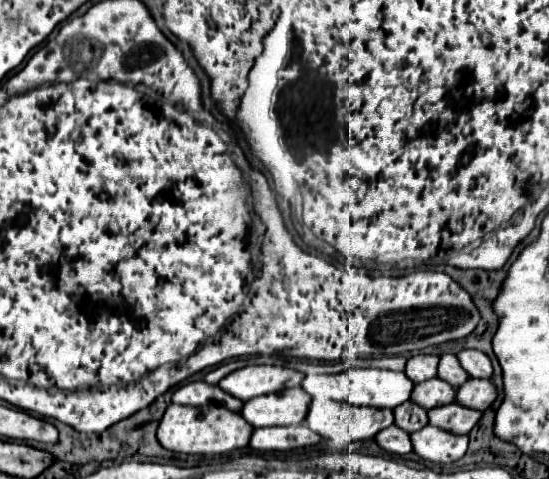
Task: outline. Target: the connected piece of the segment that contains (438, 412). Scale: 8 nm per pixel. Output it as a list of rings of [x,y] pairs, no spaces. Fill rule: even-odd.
[[[451,402],[445,406],[431,408],[427,412],[427,416],[429,416],[429,424],[433,424],[441,430],[449,430],[453,434],[469,434],[469,430],[481,418],[481,412],[473,410],[473,408],[465,408],[457,402]]]

